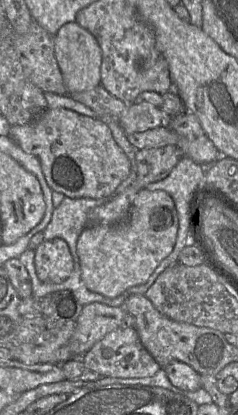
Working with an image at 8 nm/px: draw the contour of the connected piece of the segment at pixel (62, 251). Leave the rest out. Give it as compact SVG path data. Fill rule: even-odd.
M61 238L44 241L35 250L36 274L45 284L60 284L73 271L74 260L68 244Z

